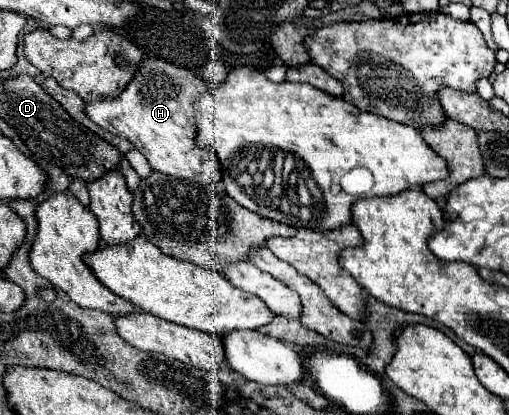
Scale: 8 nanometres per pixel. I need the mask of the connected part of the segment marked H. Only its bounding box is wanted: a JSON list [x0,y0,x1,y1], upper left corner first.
[85,59,221,185]

